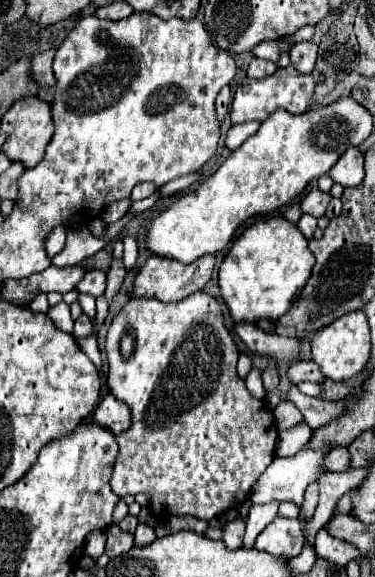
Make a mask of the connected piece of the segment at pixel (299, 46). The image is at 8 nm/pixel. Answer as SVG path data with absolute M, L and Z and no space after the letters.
M313 40L297 42L291 48L291 62L295 64L297 72L311 74L313 66L315 66L315 60L317 60L317 44Z

